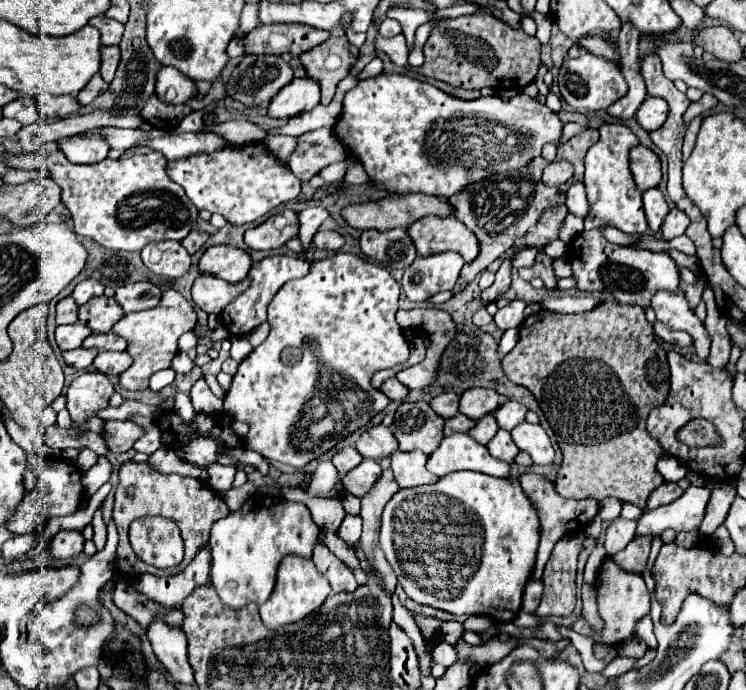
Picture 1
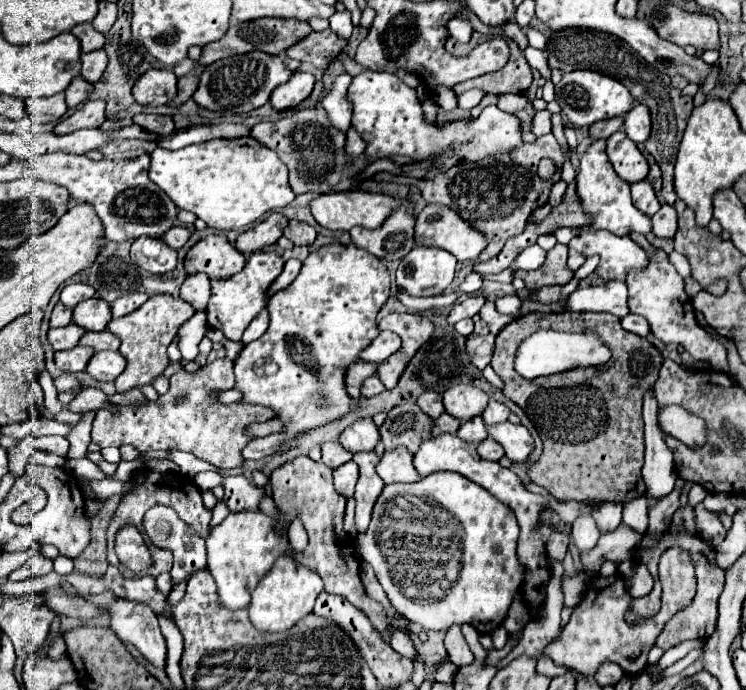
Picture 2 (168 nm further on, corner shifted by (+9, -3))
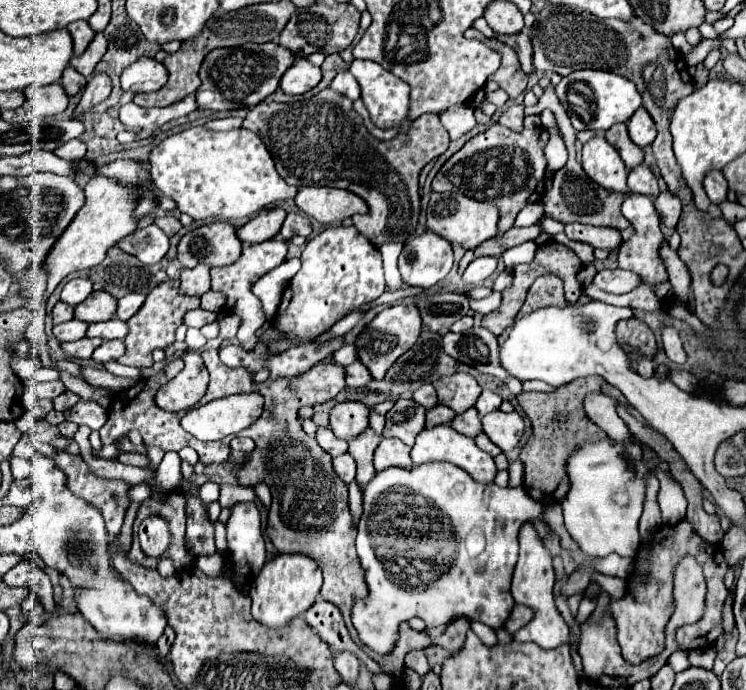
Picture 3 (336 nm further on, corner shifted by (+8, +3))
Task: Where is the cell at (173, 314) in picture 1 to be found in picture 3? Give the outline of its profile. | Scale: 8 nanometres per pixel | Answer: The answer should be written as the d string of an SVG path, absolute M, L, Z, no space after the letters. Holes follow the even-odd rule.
M169 280L169 282L155 286L147 294L145 304L139 308L139 314L133 314L133 318L127 320L127 326L129 326L129 334L125 338L127 352L117 362L127 364L127 366L137 366L137 368L153 366L153 358L151 358L153 350L155 348L165 350L167 346L171 346L175 342L175 330L183 324L185 312L189 312L193 308L199 308L199 298L179 294L179 280Z

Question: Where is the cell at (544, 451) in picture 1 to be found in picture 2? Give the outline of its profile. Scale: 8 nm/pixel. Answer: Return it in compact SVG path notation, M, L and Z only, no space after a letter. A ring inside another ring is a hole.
M500 422L494 426L488 426L488 434L504 448L506 456L512 462L524 462L534 448L532 436L522 424Z

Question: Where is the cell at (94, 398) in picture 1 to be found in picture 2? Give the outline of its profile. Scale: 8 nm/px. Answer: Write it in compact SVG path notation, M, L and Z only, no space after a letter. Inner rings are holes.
M62 374L62 376L54 378L54 386L58 390L70 390L70 388L76 388L78 386L78 380L74 376L70 376L70 374Z

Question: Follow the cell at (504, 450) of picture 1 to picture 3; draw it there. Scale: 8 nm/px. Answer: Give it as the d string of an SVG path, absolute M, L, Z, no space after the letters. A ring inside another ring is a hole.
M479 434L477 438L475 438L475 444L481 448L481 450L485 450L487 454L491 454L491 456L497 456L497 454L501 454L501 450L499 450L499 446L495 446L489 438L487 438L487 434Z

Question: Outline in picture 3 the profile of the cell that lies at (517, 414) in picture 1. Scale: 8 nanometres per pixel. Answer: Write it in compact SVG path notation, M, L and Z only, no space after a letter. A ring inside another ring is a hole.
M483 390L481 396L479 396L479 400L477 400L477 404L475 404L475 408L479 410L481 416L485 416L485 414L489 414L489 412L493 412L493 410L499 410L501 402L503 402L503 400L501 400L499 394L489 392L489 390Z

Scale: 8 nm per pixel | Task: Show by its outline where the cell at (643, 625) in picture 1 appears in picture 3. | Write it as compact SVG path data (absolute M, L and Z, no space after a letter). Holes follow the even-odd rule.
M681 650L673 653L667 664L671 666L676 673L679 673L691 666L688 660L688 655Z

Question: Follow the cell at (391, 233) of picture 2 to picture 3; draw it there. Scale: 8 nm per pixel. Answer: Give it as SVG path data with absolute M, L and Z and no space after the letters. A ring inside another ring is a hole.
M325 88L319 94L315 94L309 100L297 100L291 104L277 104L277 102L259 102L247 118L243 120L243 128L255 132L265 146L269 148L277 172L287 184L293 186L333 186L343 188L359 194L369 204L369 214L355 214L353 224L355 228L377 248L381 248L385 242L409 242L417 234L417 222L419 222L419 172L421 168L431 162L433 158L441 156L449 146L449 134L439 122L437 114L421 114L413 126L411 134L399 134L397 138L389 142L381 142L377 138L371 138L363 126L363 120L355 114L351 100L345 96ZM385 192L393 192L393 206Z

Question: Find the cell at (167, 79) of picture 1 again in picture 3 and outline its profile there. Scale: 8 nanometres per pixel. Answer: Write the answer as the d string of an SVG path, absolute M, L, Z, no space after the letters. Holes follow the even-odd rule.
M141 58L139 62L133 62L131 66L127 66L127 70L123 70L121 88L133 94L157 92L167 84L167 80L167 68L161 62L157 62L155 58Z

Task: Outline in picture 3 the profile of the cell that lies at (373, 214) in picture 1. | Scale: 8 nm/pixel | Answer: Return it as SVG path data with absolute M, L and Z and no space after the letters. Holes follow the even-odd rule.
M299 188L295 204L321 224L333 224L353 214L369 212L361 196L339 188Z

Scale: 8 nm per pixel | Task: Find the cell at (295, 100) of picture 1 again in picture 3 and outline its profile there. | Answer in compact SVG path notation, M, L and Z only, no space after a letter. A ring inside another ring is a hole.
M297 58L291 70L283 74L279 88L289 96L297 96L297 94L305 94L307 90L315 88L319 80L321 80L321 70L313 66L311 62L307 62L305 58Z

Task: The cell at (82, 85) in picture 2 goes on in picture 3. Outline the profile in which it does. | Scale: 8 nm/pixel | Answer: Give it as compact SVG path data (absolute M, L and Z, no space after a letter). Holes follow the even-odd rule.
M69 66L69 68L63 72L63 76L61 76L61 86L65 88L65 92L67 92L69 98L75 96L85 84L87 84L87 78L81 76L77 70L73 70L71 66Z

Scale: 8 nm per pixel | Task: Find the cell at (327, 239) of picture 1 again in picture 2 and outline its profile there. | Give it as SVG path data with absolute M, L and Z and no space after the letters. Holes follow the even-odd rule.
M290 220L284 228L284 236L292 240L296 246L310 246L316 240L316 230L300 220Z

